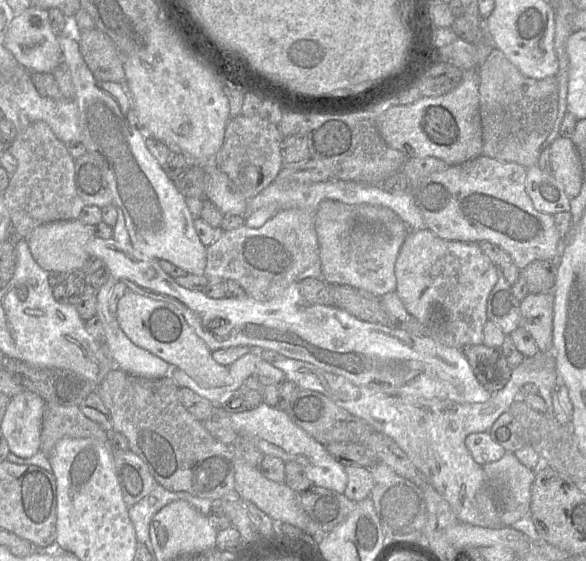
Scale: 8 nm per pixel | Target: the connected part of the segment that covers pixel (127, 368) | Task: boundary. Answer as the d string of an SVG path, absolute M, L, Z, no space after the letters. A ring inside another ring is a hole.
M106 286L97 301L96 316L100 319L106 334L106 351L116 367L126 373L147 379L171 377L177 368L161 358L136 346L120 328L116 314L110 311L110 298L114 286Z

